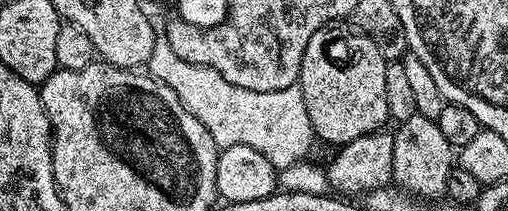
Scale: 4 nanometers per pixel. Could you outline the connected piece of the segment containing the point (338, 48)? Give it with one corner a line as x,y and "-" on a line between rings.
329,25
310,37
310,45
306,45
306,53
302,53
298,80
313,136
335,145
373,135
389,122
386,109
386,69
389,60
378,53
370,37
351,26
344,26
348,25

